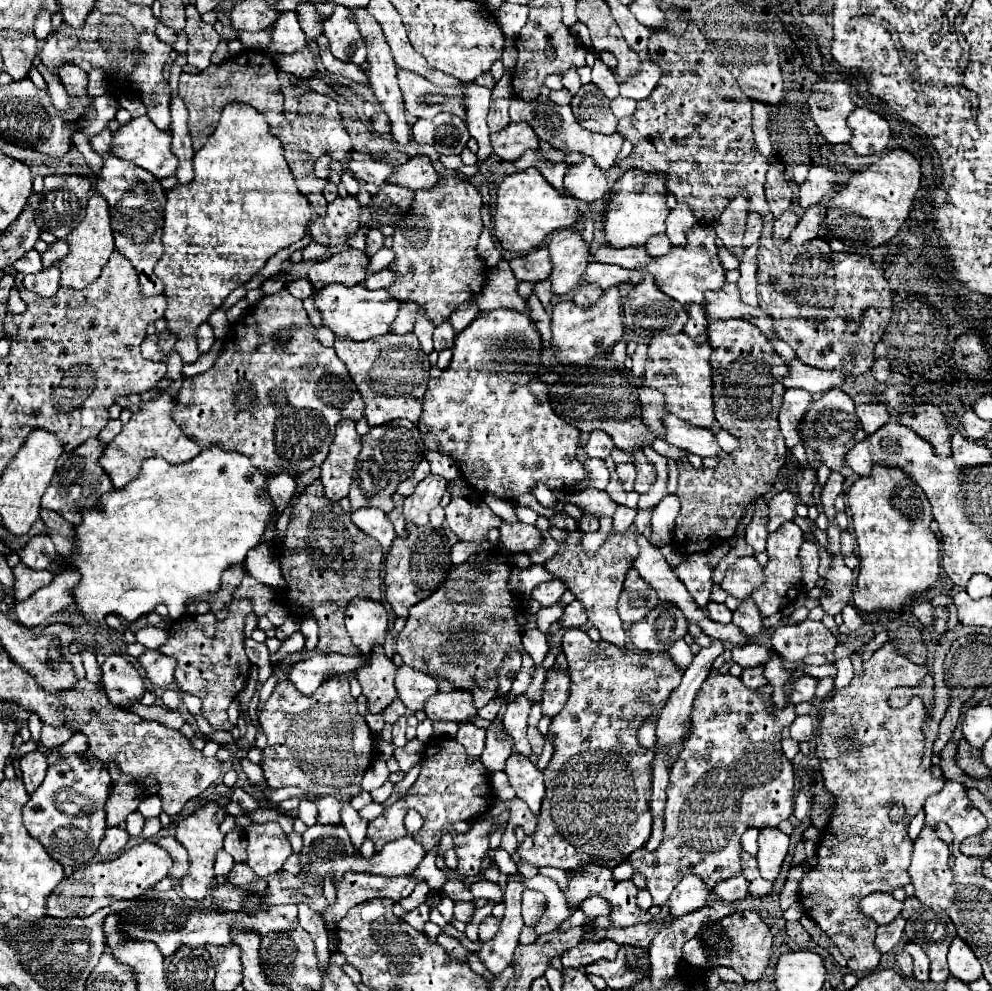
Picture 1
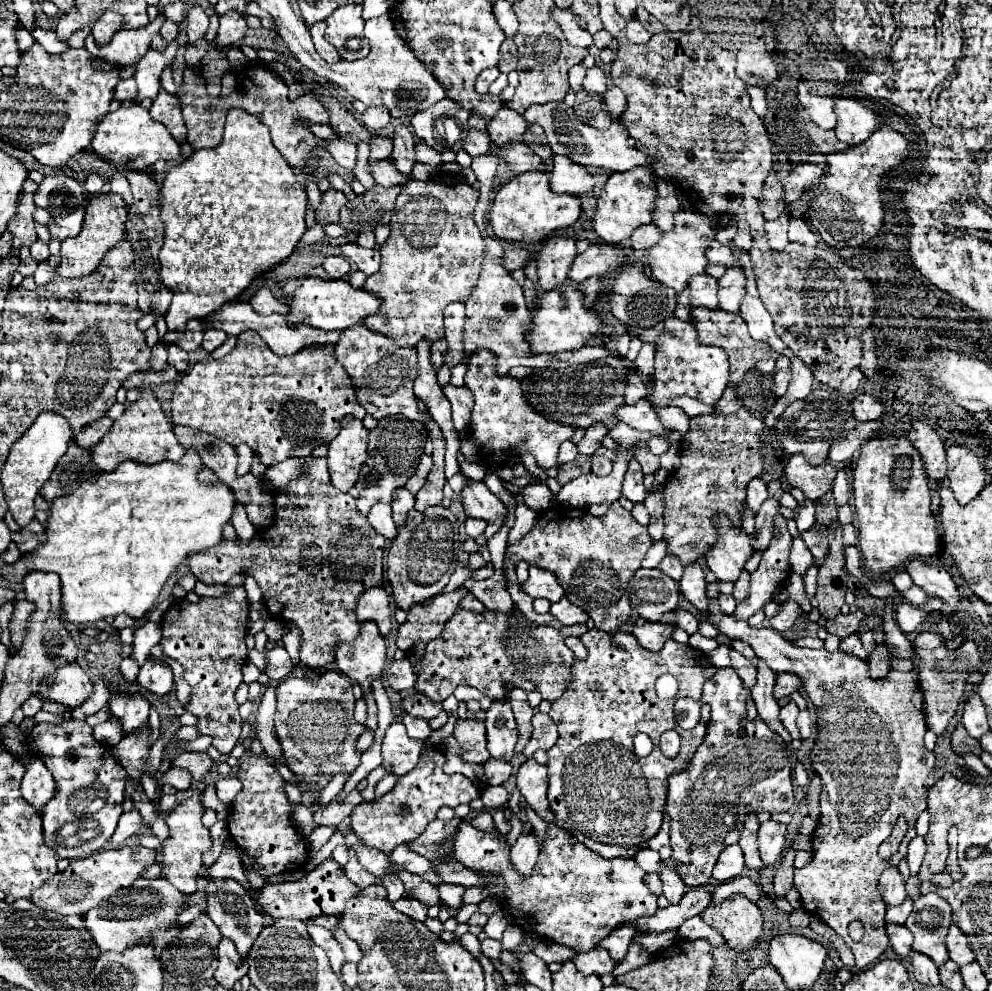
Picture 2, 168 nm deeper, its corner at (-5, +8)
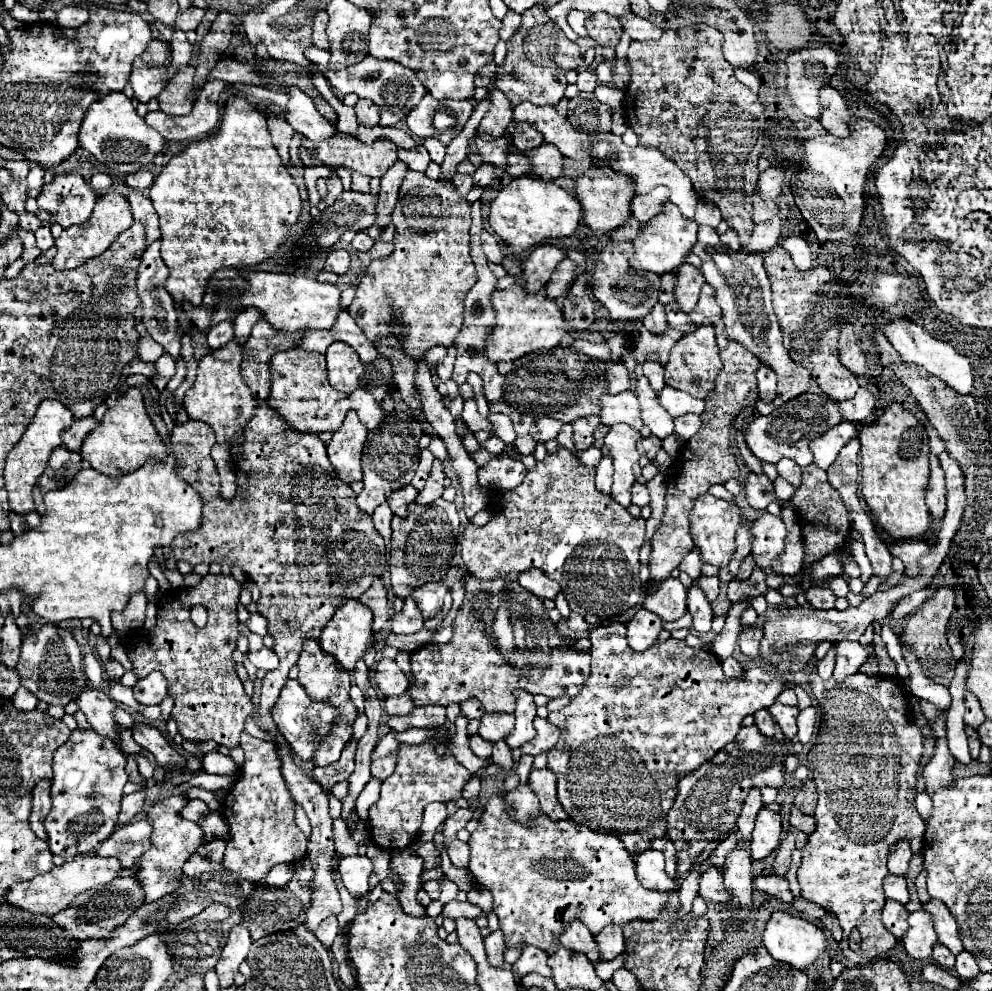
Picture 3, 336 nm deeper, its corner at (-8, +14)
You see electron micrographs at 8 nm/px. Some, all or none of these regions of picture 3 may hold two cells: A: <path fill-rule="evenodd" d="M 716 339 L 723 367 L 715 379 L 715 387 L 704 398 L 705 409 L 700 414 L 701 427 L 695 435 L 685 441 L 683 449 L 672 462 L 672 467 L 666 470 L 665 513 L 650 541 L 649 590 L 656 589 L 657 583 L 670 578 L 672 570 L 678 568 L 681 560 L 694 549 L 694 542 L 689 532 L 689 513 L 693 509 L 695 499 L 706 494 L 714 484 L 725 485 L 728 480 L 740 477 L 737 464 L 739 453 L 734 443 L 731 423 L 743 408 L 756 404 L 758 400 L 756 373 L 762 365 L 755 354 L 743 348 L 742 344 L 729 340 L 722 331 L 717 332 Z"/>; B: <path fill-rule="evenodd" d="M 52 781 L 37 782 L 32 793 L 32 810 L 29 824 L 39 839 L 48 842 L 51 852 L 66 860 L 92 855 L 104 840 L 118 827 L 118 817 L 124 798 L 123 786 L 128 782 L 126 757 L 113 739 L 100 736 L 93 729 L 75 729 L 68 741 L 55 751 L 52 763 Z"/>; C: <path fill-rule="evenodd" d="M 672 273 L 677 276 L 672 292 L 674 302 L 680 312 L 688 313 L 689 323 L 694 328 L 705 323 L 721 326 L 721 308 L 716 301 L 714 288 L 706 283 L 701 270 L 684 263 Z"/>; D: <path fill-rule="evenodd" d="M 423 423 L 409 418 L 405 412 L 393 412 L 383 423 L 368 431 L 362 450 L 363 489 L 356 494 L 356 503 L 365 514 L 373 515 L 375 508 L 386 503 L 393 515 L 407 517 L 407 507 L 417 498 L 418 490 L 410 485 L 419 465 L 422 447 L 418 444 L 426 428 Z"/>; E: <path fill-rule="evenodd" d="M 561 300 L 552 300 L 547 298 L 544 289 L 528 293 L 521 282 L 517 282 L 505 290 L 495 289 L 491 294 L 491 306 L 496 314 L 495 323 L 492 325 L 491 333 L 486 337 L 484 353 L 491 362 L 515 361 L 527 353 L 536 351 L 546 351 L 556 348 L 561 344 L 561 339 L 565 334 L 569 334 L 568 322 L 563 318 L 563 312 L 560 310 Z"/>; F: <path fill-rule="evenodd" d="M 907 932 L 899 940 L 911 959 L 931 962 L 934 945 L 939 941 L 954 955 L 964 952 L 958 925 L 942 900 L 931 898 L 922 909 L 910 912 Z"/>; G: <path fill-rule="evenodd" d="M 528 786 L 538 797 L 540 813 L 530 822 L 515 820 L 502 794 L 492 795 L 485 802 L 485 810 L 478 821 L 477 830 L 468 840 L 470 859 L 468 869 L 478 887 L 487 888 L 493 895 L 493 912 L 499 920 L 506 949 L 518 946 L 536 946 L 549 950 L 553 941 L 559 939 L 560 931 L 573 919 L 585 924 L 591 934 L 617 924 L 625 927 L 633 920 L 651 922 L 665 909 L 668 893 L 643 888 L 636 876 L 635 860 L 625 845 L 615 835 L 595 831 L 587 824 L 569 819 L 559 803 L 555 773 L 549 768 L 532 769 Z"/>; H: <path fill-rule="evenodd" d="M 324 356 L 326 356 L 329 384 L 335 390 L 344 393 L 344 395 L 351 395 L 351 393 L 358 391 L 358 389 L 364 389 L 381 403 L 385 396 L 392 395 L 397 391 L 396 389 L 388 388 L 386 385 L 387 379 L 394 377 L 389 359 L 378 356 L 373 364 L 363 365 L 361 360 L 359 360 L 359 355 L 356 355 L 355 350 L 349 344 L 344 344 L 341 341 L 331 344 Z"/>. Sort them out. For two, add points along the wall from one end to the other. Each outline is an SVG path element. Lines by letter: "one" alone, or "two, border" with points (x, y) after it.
A: one
B: two, border (51, 781), (49, 791), (50, 810), (43, 820), (47, 840)
C: two, border (706, 283), (700, 288), (697, 302), (688, 313)
D: two, border (409, 485), (407, 484), (391, 491), (385, 497), (386, 502)
E: one
F: two, border (921, 909), (924, 909), (929, 914), (938, 940)
G: two, border (540, 813), (553, 820), (568, 819)
H: one

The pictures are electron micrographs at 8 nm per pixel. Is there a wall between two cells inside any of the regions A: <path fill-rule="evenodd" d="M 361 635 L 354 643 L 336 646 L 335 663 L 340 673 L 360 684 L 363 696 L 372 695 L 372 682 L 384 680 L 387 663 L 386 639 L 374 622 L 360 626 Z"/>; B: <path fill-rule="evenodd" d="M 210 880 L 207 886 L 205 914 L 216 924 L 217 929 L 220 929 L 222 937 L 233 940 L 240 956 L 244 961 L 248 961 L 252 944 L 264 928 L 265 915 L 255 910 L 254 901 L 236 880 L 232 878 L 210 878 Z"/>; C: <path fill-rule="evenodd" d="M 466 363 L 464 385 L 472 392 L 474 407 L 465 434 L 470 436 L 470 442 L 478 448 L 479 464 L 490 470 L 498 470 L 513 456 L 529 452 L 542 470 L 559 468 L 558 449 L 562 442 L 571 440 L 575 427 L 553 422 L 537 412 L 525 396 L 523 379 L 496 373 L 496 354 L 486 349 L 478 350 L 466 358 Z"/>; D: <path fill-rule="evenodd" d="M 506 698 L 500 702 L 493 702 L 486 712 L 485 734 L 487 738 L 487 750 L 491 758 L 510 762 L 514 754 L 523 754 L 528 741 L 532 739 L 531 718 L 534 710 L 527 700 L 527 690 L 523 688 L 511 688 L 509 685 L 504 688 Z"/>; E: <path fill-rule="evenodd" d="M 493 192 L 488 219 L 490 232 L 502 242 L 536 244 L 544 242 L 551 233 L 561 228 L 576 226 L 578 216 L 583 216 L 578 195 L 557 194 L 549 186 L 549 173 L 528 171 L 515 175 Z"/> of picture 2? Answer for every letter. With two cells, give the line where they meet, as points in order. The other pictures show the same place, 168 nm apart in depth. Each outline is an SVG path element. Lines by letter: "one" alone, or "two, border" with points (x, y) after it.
A: one
B: one
C: one
D: two, border (511, 688), (507, 696), (517, 730), (517, 740), (514, 747), (515, 753)
E: one

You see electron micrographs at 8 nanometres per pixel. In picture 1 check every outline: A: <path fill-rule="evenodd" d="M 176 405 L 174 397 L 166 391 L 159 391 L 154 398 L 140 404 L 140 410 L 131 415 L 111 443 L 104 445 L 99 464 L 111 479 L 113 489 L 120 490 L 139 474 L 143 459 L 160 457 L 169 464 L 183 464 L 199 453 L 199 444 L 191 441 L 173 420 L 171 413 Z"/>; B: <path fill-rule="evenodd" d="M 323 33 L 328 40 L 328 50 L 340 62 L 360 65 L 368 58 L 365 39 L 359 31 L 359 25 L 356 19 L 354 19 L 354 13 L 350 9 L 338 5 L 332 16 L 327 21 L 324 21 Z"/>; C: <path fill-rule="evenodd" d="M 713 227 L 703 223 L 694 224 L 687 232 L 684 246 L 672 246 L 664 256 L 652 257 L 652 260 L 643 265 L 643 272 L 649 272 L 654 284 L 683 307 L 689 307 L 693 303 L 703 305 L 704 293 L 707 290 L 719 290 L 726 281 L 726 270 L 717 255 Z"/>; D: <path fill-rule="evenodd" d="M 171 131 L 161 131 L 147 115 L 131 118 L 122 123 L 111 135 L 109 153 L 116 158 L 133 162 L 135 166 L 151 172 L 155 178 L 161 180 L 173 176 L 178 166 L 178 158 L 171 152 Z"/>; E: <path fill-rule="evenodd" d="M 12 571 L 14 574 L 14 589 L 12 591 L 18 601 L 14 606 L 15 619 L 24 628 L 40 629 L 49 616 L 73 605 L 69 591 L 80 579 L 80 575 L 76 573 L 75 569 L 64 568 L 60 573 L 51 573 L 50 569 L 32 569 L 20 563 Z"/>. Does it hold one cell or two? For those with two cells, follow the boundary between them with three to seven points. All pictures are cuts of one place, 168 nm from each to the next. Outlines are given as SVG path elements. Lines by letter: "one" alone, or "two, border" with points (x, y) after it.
A: one
B: one
C: one
D: one
E: two, border (54, 573), (49, 584), (37, 589), (28, 597), (18, 602)

